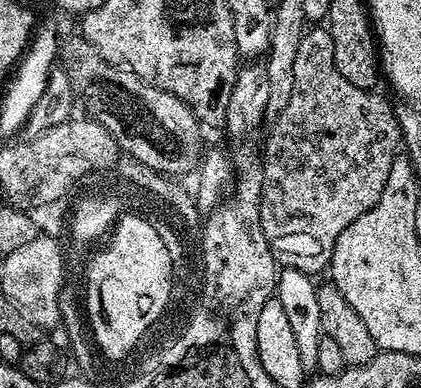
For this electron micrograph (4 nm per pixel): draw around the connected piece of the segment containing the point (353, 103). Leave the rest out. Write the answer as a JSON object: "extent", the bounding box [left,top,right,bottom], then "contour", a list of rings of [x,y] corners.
{"extent":[260,26,402,274],"contour":[[[316,26],[309,29],[302,36],[299,49],[296,50],[295,63],[293,66],[293,86],[292,95],[288,98],[288,105],[284,106],[281,114],[271,123],[270,134],[266,140],[266,146],[262,149],[262,182],[261,182],[261,208],[260,224],[273,253],[273,257],[281,267],[298,269],[301,272],[317,274],[329,265],[331,252],[335,248],[336,239],[351,225],[361,214],[366,213],[379,201],[380,194],[383,193],[384,185],[388,182],[388,173],[392,168],[392,162],[399,155],[400,140],[402,130],[395,112],[389,102],[382,96],[376,94],[377,91],[353,86],[336,69],[335,50],[333,49],[332,36],[329,29]]]}

